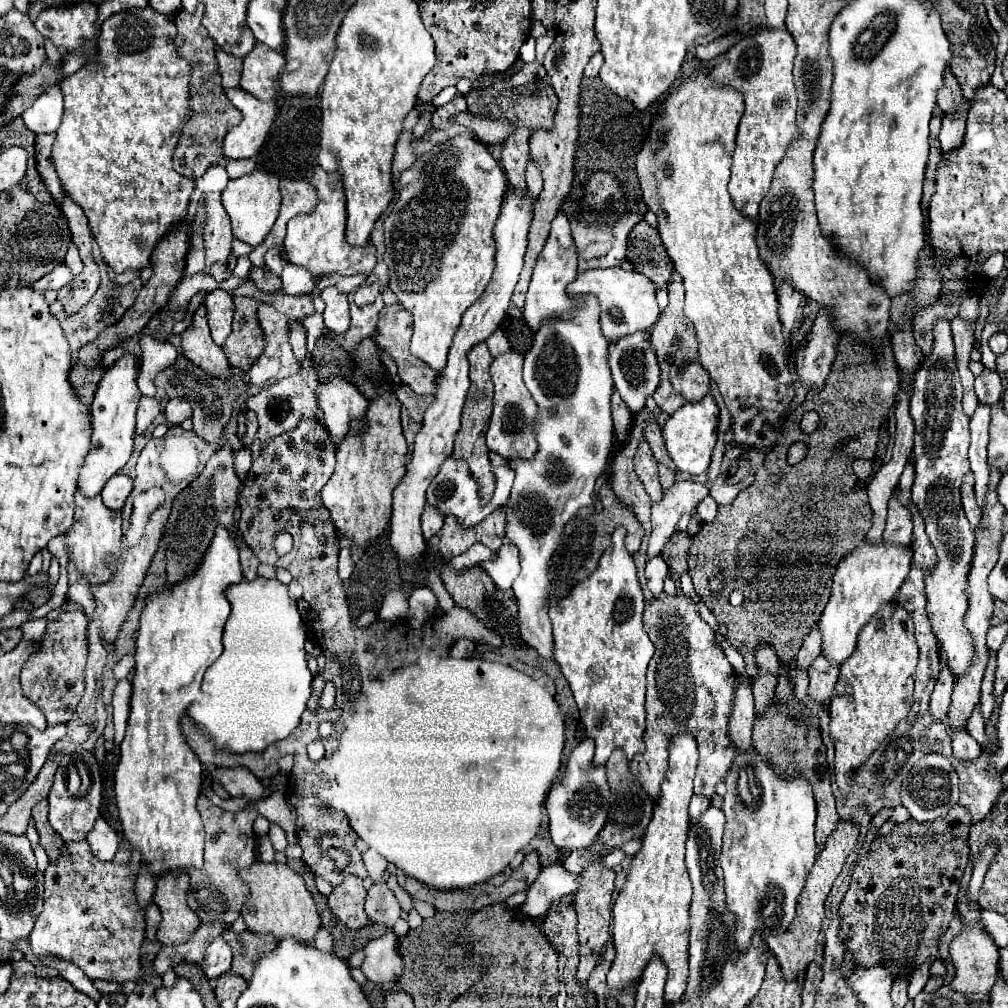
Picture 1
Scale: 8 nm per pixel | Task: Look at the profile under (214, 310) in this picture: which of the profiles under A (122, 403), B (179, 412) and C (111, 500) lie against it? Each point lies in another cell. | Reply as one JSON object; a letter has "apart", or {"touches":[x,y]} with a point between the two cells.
{"A":"apart","B":"apart","C":"apart"}

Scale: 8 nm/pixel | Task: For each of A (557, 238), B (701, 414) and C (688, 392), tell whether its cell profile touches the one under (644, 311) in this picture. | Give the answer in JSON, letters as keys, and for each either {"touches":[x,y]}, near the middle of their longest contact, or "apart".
{"A":{"touches":[570,283]},"B":"apart","C":{"touches":[656,322]}}

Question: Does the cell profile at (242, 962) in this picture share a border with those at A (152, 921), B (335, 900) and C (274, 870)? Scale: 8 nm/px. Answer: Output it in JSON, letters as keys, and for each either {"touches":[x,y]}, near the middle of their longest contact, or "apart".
{"A":"apart","B":"apart","C":{"touches":[261,933]}}

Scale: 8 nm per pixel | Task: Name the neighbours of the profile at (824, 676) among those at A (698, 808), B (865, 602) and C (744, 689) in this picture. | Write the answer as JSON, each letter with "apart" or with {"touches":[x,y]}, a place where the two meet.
{"A":"apart","B":{"touches":[830,659]},"C":"apart"}

